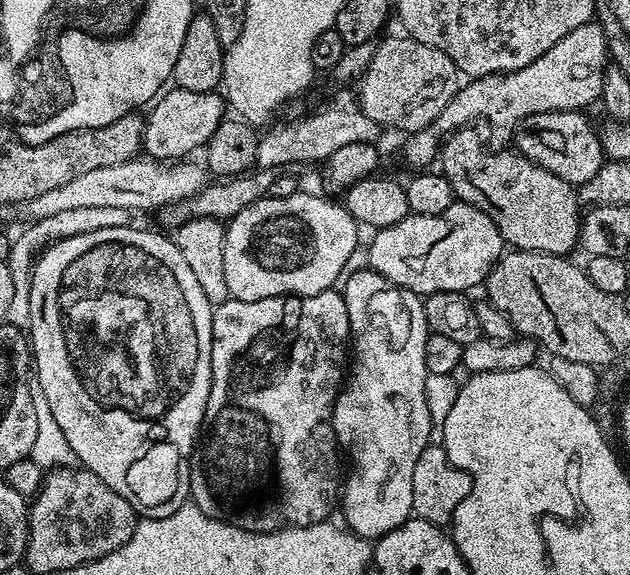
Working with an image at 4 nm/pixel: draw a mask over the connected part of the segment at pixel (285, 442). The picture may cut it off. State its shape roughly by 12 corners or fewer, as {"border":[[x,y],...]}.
{"border":[[336,288],[214,308],[189,462],[252,533],[338,504]]}

